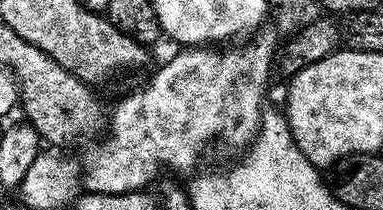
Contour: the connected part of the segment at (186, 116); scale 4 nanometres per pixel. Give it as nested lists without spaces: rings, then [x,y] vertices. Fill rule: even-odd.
[[[257,40],[242,48],[229,48],[225,53],[206,50],[201,46],[185,46],[177,52],[153,77],[146,88],[125,96],[113,108],[113,117],[108,117],[107,126],[113,131],[113,141],[93,160],[93,165],[83,172],[83,184],[88,191],[103,194],[123,194],[139,192],[145,183],[160,168],[170,168],[173,172],[192,173],[201,151],[212,140],[222,140],[233,148],[244,149],[253,143],[258,128],[261,127],[261,113],[270,87],[269,67],[275,60],[265,56],[265,44]]]

